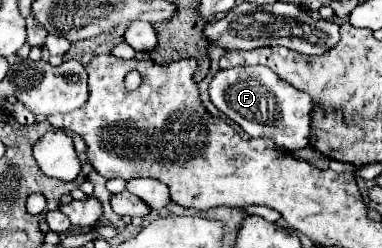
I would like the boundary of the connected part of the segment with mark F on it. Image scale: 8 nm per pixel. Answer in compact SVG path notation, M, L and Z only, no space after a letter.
M250 66L250 68L228 68L218 70L210 82L210 100L212 104L230 120L234 120L246 134L252 138L272 138L278 146L288 148L290 152L306 148L310 138L310 112L312 98L286 80L276 76L270 68Z

